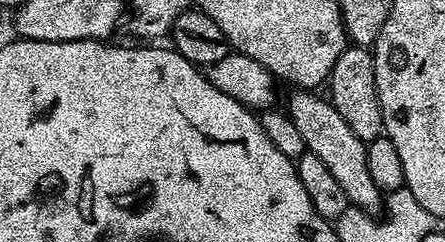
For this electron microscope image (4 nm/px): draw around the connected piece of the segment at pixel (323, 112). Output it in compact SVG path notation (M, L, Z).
M295 89L288 97L285 110L290 115L293 125L297 125L301 137L305 140L308 152L317 157L333 173L337 185L345 189L347 202L352 207L360 207L362 211L378 212L384 206L385 199L378 185L373 182L373 176L369 173L369 157L367 156L367 144L363 143L349 125L337 113L337 109L331 104L330 98L323 99L311 89Z

